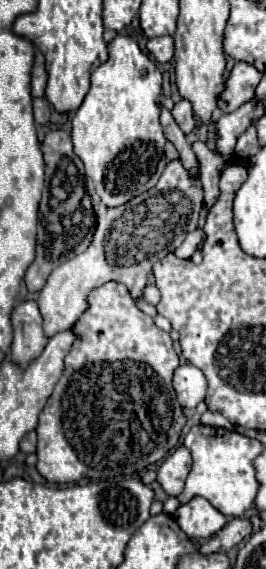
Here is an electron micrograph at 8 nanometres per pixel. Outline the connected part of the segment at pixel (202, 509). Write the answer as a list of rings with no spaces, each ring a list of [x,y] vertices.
[[[195,496],[187,504],[179,506],[175,512],[175,520],[193,540],[211,538],[227,524],[227,518],[201,496]]]

